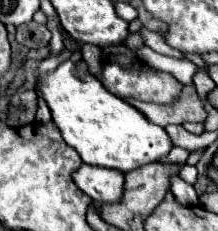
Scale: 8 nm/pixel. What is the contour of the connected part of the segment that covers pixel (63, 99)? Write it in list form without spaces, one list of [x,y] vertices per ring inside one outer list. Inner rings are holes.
[[[77,44],[71,50],[75,50],[75,56],[55,72],[41,76],[39,86],[63,140],[77,150],[81,160],[91,166],[115,168],[127,174],[167,156],[173,150],[173,142],[165,128],[151,124],[143,112],[111,94],[93,74],[79,74],[75,70],[75,62],[81,60],[81,56],[77,56]]]

